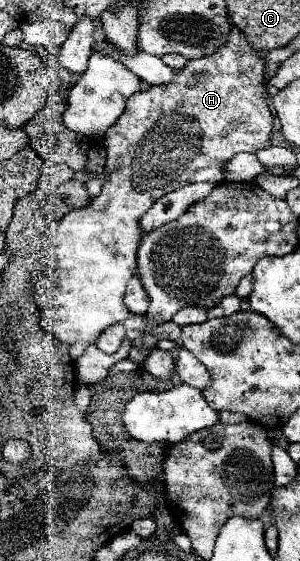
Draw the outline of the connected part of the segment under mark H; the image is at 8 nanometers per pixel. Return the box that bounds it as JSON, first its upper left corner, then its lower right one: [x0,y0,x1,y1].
[30,28,272,344]

